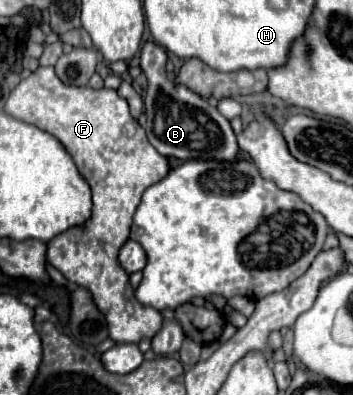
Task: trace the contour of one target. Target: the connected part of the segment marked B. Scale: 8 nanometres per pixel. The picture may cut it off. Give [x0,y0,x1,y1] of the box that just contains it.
[140,41,238,161]

